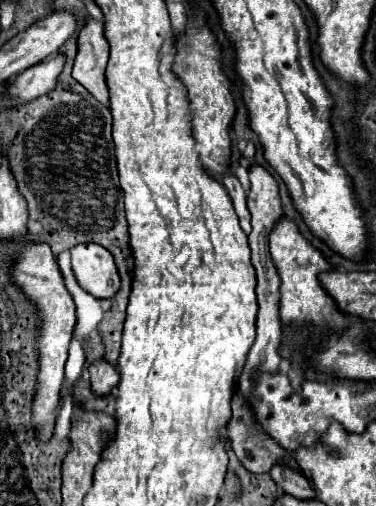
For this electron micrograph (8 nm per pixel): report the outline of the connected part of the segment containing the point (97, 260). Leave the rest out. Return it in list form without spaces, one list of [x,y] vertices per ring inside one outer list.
[[[92,242],[76,244],[70,250],[72,270],[78,284],[96,298],[112,298],[120,286],[112,254]]]

